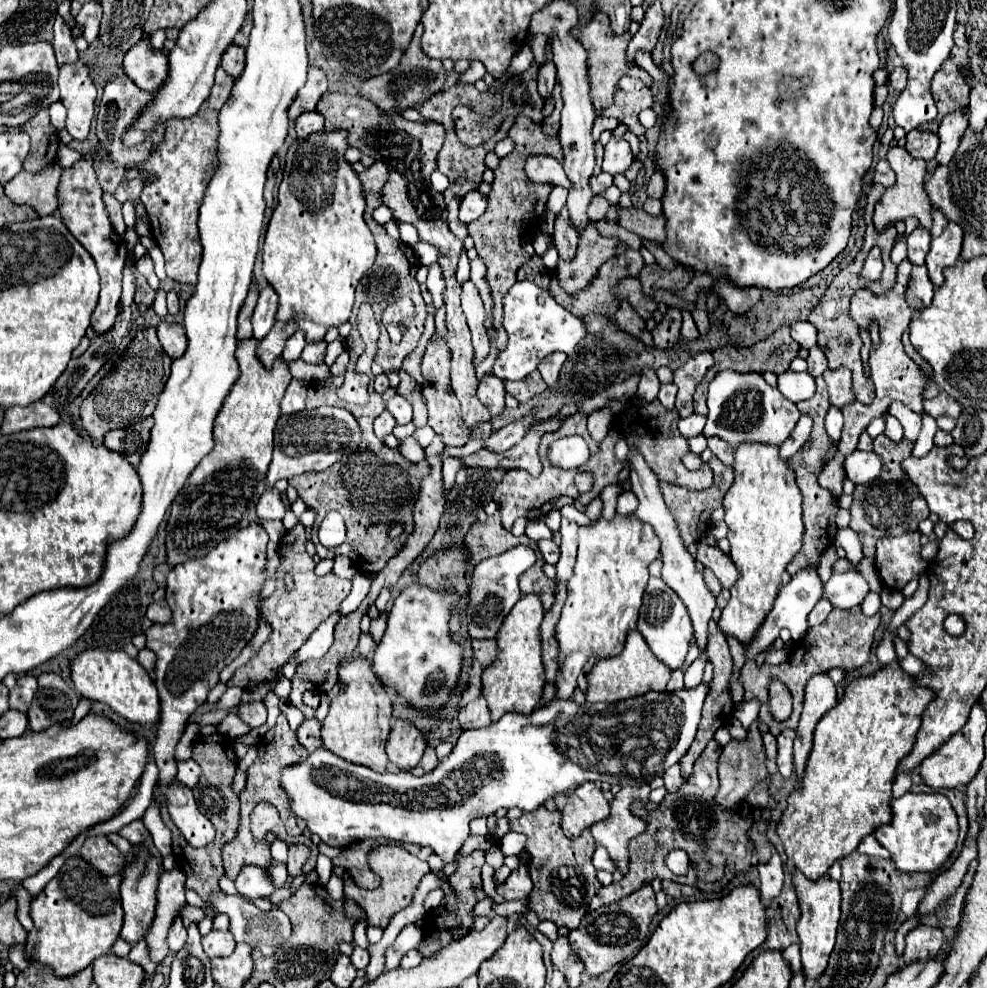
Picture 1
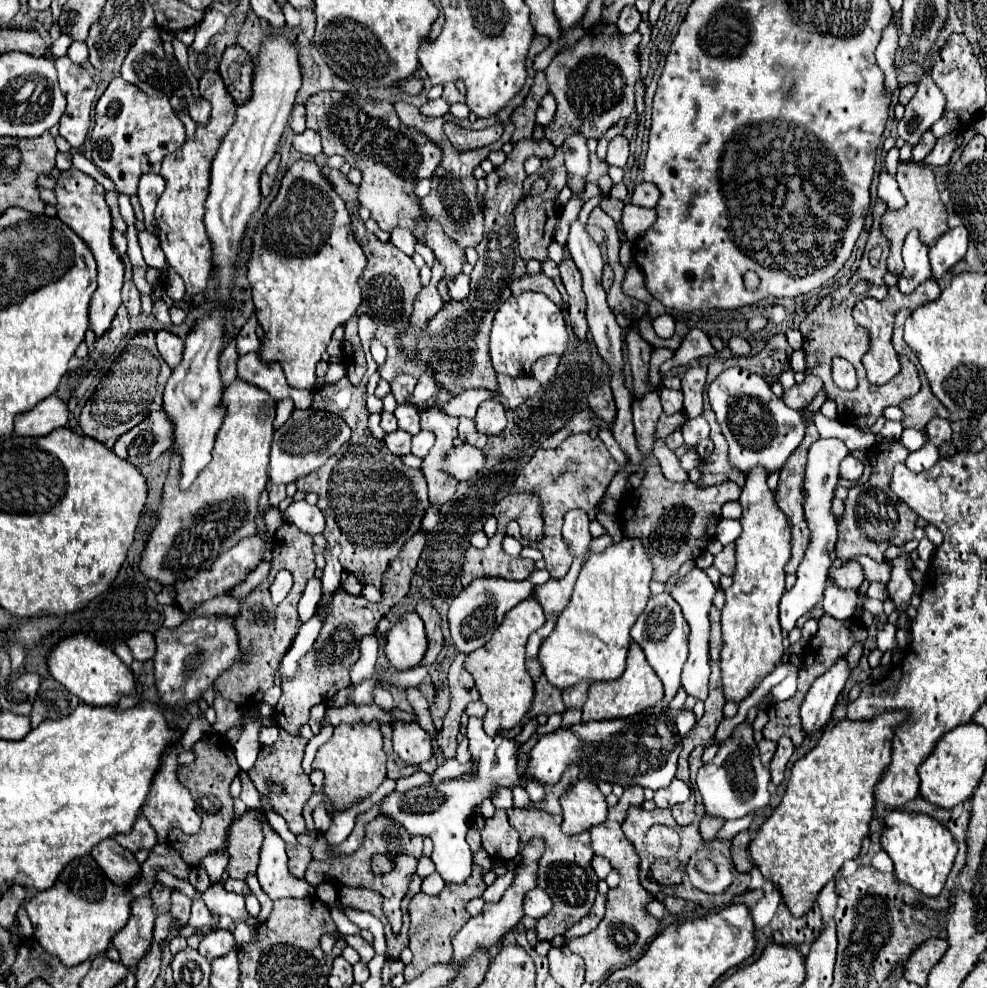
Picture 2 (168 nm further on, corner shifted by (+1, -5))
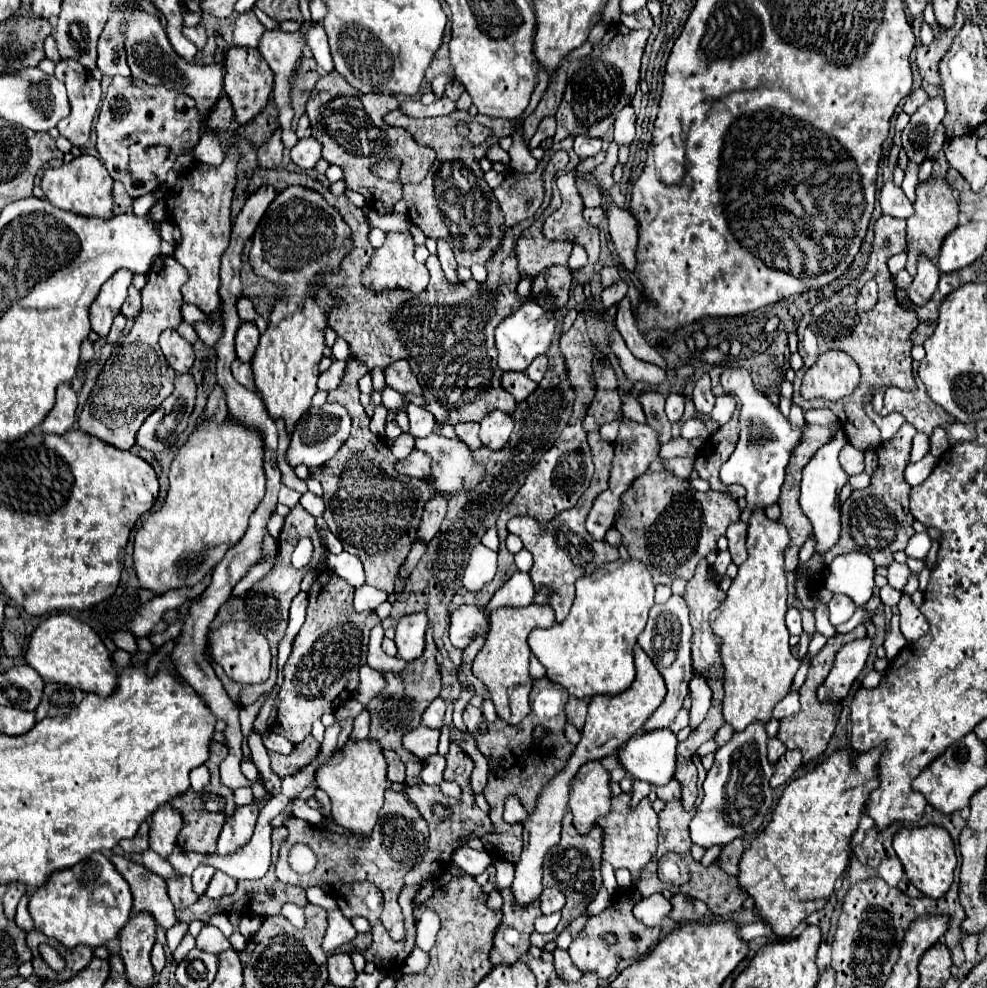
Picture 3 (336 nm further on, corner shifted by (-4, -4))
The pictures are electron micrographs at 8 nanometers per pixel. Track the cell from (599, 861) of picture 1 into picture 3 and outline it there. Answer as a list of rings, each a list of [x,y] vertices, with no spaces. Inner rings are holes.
[[[602,863],[602,879],[604,879],[604,887],[614,895],[618,891],[618,883],[614,877],[614,867],[610,863]]]

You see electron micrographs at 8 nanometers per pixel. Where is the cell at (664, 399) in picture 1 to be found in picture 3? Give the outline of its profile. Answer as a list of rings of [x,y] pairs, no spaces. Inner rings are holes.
[[[670,393],[668,399],[666,399],[666,415],[668,415],[668,419],[672,423],[680,421],[682,413],[684,413],[684,397],[680,393]]]

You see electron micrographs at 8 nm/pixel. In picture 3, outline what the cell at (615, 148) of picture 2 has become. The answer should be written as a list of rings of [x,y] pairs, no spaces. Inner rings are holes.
[[[628,105],[614,121],[614,143],[616,145],[630,145],[634,141],[634,109]]]

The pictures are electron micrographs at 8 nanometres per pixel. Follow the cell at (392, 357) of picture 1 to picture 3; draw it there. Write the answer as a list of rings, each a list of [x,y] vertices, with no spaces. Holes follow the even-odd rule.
[[[258,169],[250,181],[248,191],[256,191],[264,181],[274,185],[276,191],[282,191],[290,185],[302,185],[320,191],[320,195],[324,195],[324,199],[328,199],[328,203],[332,203],[350,225],[354,249],[352,255],[348,255],[348,259],[344,259],[344,263],[340,265],[340,275],[336,275],[336,279],[330,279],[330,283],[334,285],[332,293],[340,295],[342,303],[328,317],[328,325],[338,333],[338,337],[350,343],[352,353],[360,363],[364,363],[372,371],[374,367],[386,369],[390,363],[406,359],[414,375],[418,377],[418,383],[424,387],[426,409],[430,409],[436,421],[448,425],[456,425],[460,421],[480,423],[484,415],[492,409],[500,409],[504,413],[514,411],[516,401],[502,387],[502,371],[500,367],[496,367],[494,329],[500,319],[504,319],[522,305],[516,293],[520,271],[514,243],[532,223],[532,219],[526,219],[524,223],[518,223],[516,227],[508,227],[504,231],[500,247],[486,263],[488,279],[484,283],[466,281],[450,285],[448,279],[444,279],[438,257],[430,255],[430,283],[426,291],[414,295],[398,289],[378,295],[360,283],[360,275],[370,263],[372,253],[372,245],[368,241],[370,225],[364,213],[356,205],[352,205],[346,195],[332,195],[330,187],[324,187],[318,179],[306,173]]]

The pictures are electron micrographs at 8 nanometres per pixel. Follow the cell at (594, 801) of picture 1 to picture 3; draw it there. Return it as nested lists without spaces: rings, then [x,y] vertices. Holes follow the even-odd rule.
[[[598,761],[584,763],[572,779],[570,811],[578,833],[588,833],[610,811],[610,777]]]

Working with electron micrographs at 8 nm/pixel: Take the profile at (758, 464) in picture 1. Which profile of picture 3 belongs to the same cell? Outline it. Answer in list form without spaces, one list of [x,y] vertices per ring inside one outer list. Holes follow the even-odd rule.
[[[756,507],[748,521],[748,559],[740,565],[724,603],[710,615],[714,633],[722,639],[720,655],[724,665],[724,719],[734,731],[744,729],[752,721],[766,723],[772,717],[776,701],[780,701],[800,667],[800,661],[790,653],[790,633],[784,625],[788,579],[784,571],[784,549],[790,535],[780,521],[766,517],[766,511]]]

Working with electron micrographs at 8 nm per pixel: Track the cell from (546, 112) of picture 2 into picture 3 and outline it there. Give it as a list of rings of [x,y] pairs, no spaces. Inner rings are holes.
[[[546,117],[544,121],[540,121],[540,127],[538,127],[534,139],[530,141],[530,149],[538,147],[548,137],[554,137],[554,131],[556,131],[556,119],[554,117]]]

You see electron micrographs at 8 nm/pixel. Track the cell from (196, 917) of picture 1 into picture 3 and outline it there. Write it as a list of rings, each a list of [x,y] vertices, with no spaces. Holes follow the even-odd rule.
[[[180,875],[180,879],[170,879],[168,881],[168,895],[170,895],[170,901],[174,903],[176,909],[186,909],[198,901],[192,891],[192,883],[190,883],[188,875]]]

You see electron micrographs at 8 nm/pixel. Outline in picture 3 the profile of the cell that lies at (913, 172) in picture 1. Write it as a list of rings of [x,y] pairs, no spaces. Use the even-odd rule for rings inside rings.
[[[928,179],[916,187],[916,201],[914,201],[914,215],[908,219],[906,227],[906,243],[908,243],[908,261],[906,271],[914,277],[916,275],[916,257],[920,253],[928,255],[930,259],[936,259],[940,251],[940,243],[944,237],[956,229],[958,225],[958,201],[952,195],[952,189],[944,179]]]

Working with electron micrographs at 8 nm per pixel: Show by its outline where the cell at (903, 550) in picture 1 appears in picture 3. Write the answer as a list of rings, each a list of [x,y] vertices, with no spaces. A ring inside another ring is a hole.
[[[902,593],[902,599],[898,603],[898,611],[900,611],[900,629],[902,629],[902,635],[908,643],[920,639],[928,631],[928,621],[920,613],[920,609],[912,603],[910,595]]]

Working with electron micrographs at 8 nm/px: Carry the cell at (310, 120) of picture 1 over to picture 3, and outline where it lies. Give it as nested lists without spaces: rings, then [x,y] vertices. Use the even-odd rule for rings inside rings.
[[[314,137],[298,139],[298,143],[290,151],[290,157],[292,157],[292,161],[298,167],[302,167],[302,169],[314,169],[314,165],[322,157],[322,143],[316,141]]]

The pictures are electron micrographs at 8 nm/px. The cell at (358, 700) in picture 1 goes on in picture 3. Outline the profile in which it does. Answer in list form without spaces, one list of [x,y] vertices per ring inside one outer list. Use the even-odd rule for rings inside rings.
[[[348,739],[344,747],[316,771],[318,787],[324,789],[332,801],[334,821],[356,835],[368,835],[378,819],[378,811],[384,803],[384,791],[388,789],[384,749],[374,739]]]

